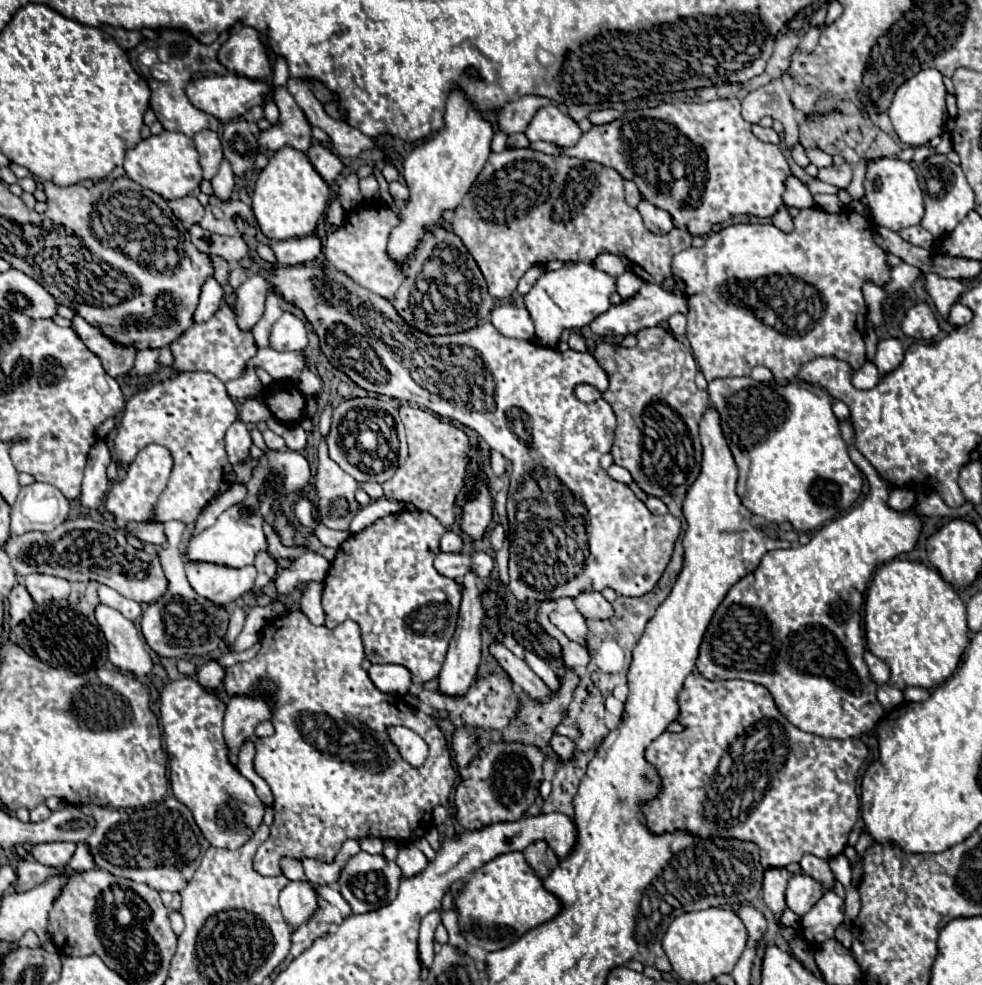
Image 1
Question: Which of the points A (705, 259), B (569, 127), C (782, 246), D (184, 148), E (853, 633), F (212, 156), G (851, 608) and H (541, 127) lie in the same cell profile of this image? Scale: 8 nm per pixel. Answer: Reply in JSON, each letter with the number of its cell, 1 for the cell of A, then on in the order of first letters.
{"A":1,"B":2,"C":1,"D":3,"E":4,"F":5,"G":4,"H":2}

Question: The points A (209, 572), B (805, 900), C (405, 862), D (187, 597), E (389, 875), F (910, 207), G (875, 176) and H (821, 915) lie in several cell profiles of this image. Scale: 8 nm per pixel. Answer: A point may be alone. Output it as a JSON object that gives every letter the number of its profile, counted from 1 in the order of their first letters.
{"A":1,"B":2,"C":3,"D":4,"E":5,"F":6,"G":6,"H":7}

